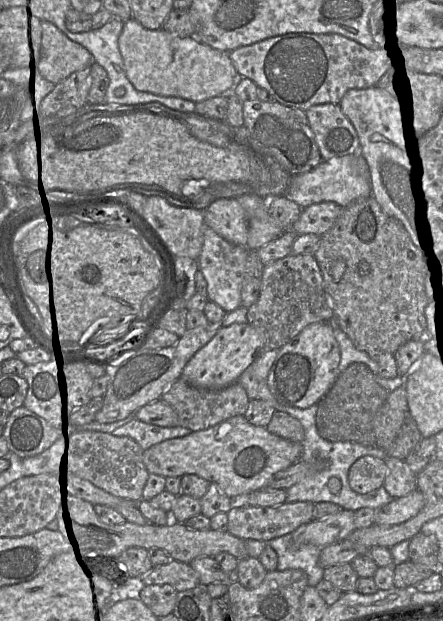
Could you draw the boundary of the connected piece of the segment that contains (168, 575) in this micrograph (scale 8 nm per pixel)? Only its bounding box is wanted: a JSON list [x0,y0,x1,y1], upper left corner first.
[140,560,199,592]

